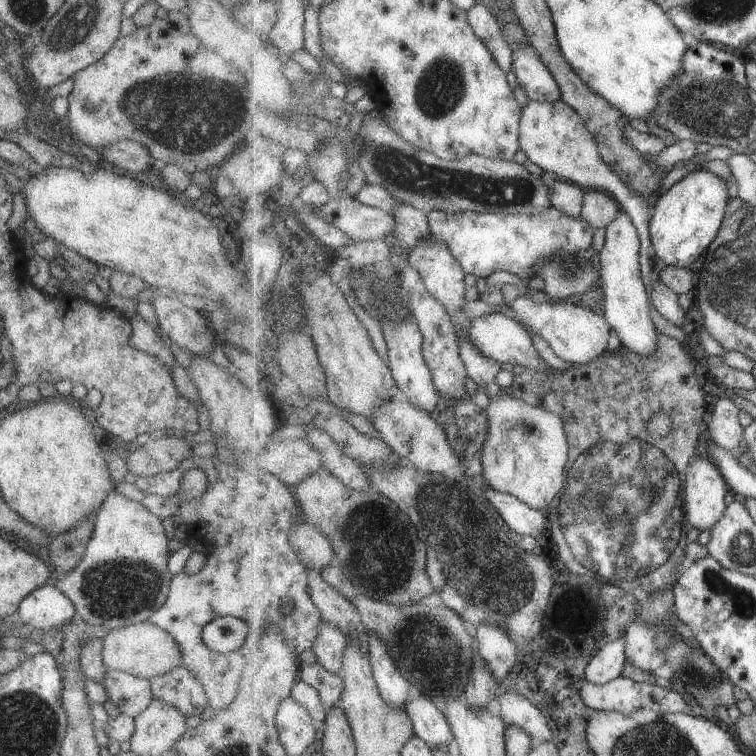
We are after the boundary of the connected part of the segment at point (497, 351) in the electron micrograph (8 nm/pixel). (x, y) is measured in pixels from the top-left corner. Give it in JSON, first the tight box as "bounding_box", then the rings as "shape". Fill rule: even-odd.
{"bounding_box":[469,313,551,374],"shape":[[[487,313],[473,319],[469,336],[471,336],[473,344],[479,348],[479,352],[493,358],[493,360],[497,360],[497,362],[512,364],[514,367],[519,365],[525,368],[533,368],[537,372],[549,372],[551,374],[551,367],[547,365],[545,358],[541,358],[539,350],[535,348],[535,342],[531,338],[531,334],[519,322],[511,320],[505,314]]]}

